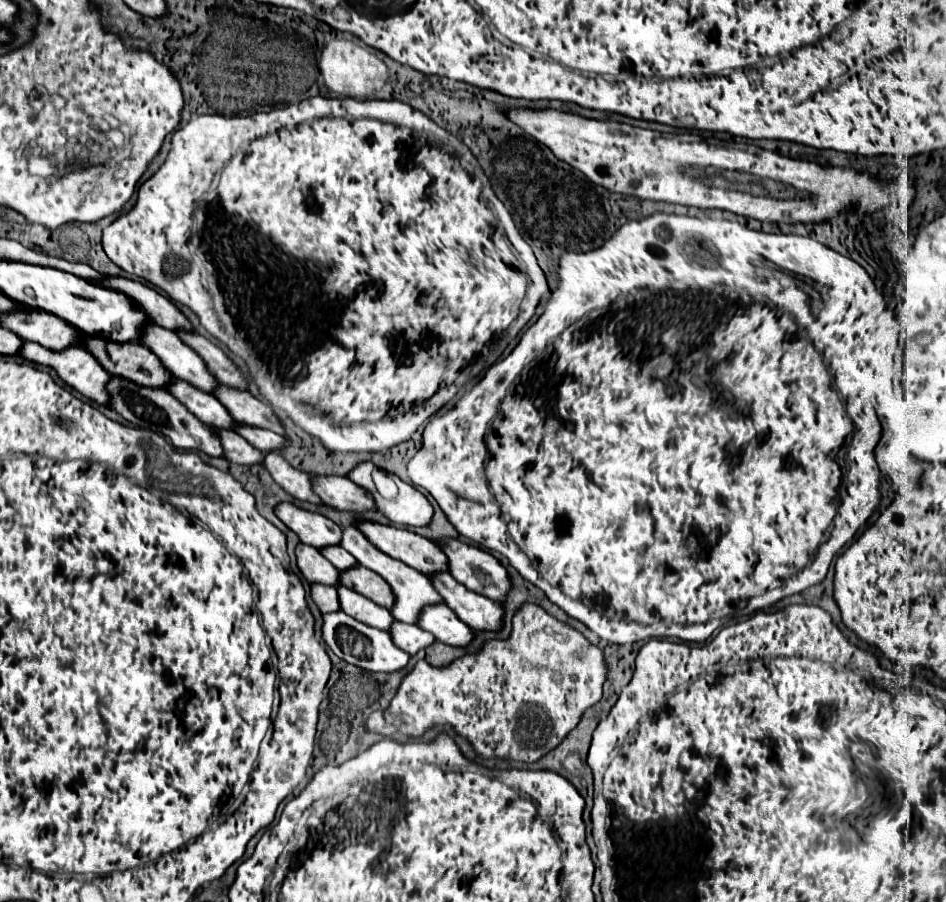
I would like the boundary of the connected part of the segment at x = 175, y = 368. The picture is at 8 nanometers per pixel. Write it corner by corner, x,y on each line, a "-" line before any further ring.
148,324
142,344
150,348
178,380
184,380
208,394
214,394
220,386
206,368
204,360
188,344
184,344
176,332
160,328
158,324

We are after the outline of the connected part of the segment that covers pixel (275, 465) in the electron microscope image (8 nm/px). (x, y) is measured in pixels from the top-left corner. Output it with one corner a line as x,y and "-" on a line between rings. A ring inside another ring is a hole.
270,452
270,456
264,458
264,466
270,472
270,476
294,498
304,500
304,502
312,502
312,504
324,504
320,500
320,496
316,496
316,492
312,490
312,480
306,472
300,472
296,468
292,468
280,454

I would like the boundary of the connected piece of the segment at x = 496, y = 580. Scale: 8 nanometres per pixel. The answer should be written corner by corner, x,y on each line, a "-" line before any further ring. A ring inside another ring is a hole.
444,540
442,550
450,562
450,574
458,582
486,598
506,602
512,582
506,568
490,552
460,540

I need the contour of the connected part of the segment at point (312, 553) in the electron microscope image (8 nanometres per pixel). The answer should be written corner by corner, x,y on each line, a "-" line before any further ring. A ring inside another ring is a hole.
298,544
296,558
300,572
310,584
326,584
336,588
340,586
340,570
334,568
324,556
320,556
320,550
306,544

